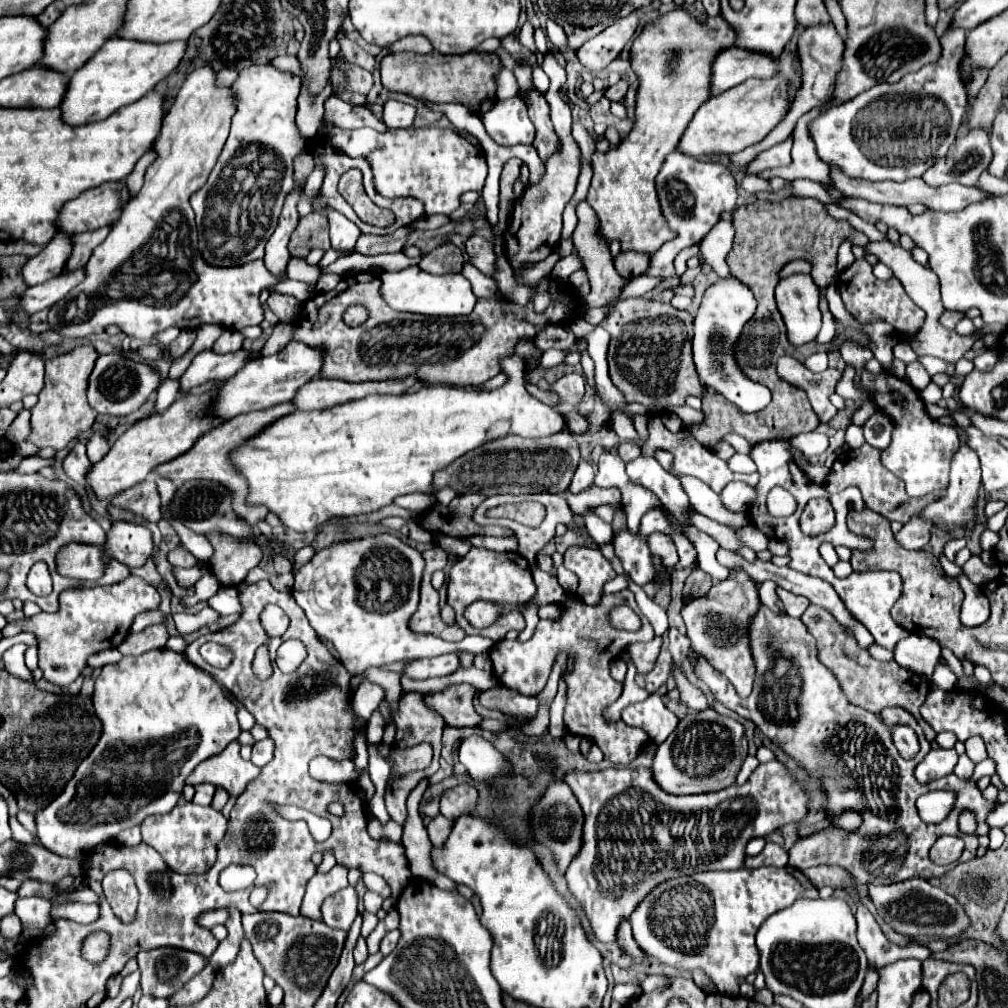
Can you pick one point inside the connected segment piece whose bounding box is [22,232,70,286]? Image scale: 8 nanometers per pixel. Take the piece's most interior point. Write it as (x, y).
(44, 266)

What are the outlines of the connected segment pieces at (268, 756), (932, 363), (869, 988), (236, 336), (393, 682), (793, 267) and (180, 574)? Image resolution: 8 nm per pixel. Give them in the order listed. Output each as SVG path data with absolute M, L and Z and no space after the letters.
M270 738L260 740L252 748L252 762L262 768L262 766L266 766L272 760L272 754L274 754L274 742Z
M918 356L918 362L920 362L930 374L946 372L950 378L952 378L952 374L954 374L954 366L952 366L952 364L946 364L944 360L934 358L934 356Z
M868 966L864 984L862 984L860 994L858 994L858 1004L862 1004L862 1000L866 1000L876 990L876 986L878 986L878 968L876 966Z
M226 329L214 343L212 349L218 354L236 352L242 348L243 342L244 338L241 338L239 331Z
M374 668L374 670L366 670L366 674L360 674L358 678L360 680L370 680L370 682L382 686L386 690L386 698L390 700L390 708L396 708L398 698L402 694L400 674L388 672L388 670L382 670L382 668Z
M792 260L792 262L788 262L788 264L782 268L780 278L790 276L790 274L798 274L798 272L810 274L810 270L812 270L812 262L808 262L808 260Z
M196 564L194 568L188 568L188 570L176 568L176 570L174 570L174 576L178 578L178 582L180 582L182 586L192 586L192 584L198 582L198 578L200 578L204 572L206 572L206 568L204 568L202 564Z

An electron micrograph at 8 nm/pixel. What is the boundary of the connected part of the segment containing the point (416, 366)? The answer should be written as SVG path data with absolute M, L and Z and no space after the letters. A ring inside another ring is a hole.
M358 272L358 276L346 276L340 280L334 292L330 294L318 294L310 298L302 308L302 318L296 320L296 330L292 334L294 342L304 342L308 346L320 348L324 354L324 364L316 378L336 378L344 382L368 382L368 380L398 380L398 378L418 378L424 384L448 384L448 386L476 386L480 382L490 380L498 374L498 358L512 354L514 344L520 338L536 338L538 332L542 332L548 324L570 324L578 310L580 302L576 298L562 300L562 292L566 290L570 296L570 286L552 280L552 304L546 312L536 314L532 308L532 302L528 306L518 306L514 302L502 300L502 302L482 302L478 300L478 306L468 314L466 318L436 318L436 316L422 316L422 314L406 314L392 310L382 294L380 294L380 276L370 272ZM362 304L368 310L368 320L356 328L346 326L344 312L348 306Z

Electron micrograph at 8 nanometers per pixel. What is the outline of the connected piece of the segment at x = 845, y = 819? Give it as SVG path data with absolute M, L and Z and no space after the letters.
M846 812L840 816L840 826L844 826L844 830L856 830L860 826L860 816L856 812Z

